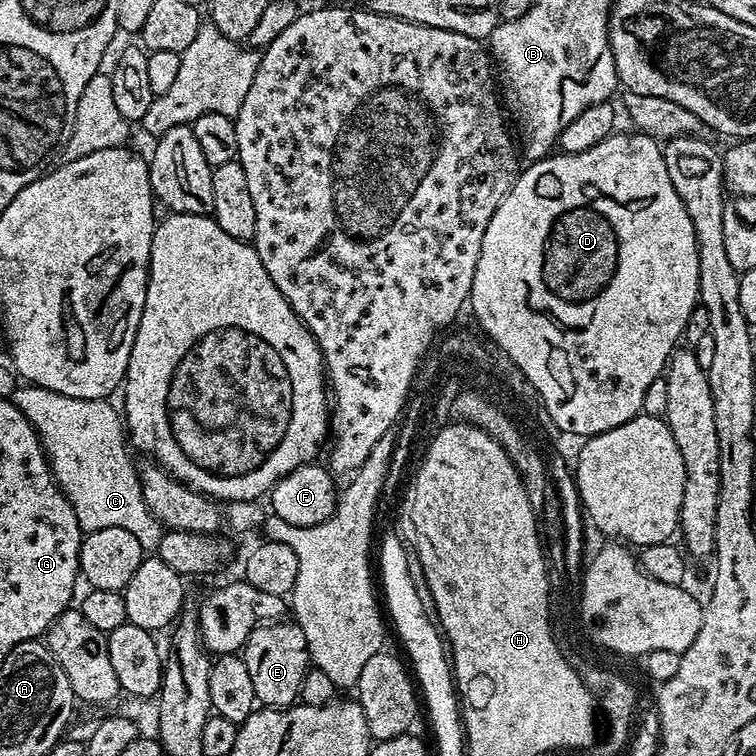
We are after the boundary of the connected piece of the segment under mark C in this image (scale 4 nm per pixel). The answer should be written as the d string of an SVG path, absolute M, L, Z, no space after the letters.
M35 386L17 387L14 403L22 410L25 421L32 424L35 432L40 435L40 442L44 445L43 455L47 456L50 465L50 474L56 480L57 488L64 491L65 500L70 502L81 533L106 530L106 526L118 526L122 530L130 530L130 534L134 534L134 538L138 538L146 550L156 550L162 535L162 525L142 498L140 474L137 465L132 465L133 453L117 405L115 408L107 399L70 398L66 394Z

